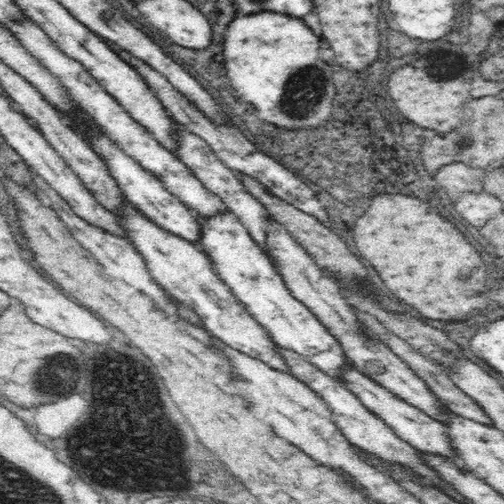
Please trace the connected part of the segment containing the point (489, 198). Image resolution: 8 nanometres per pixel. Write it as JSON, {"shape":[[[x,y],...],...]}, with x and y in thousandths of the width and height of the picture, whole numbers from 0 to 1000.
{"shape":[[[925,381],[905,401],[905,417],[917,433],[925,433],[937,448],[952,452],[960,448],[976,429],[984,427],[992,413],[992,397],[976,385],[940,385]]]}

